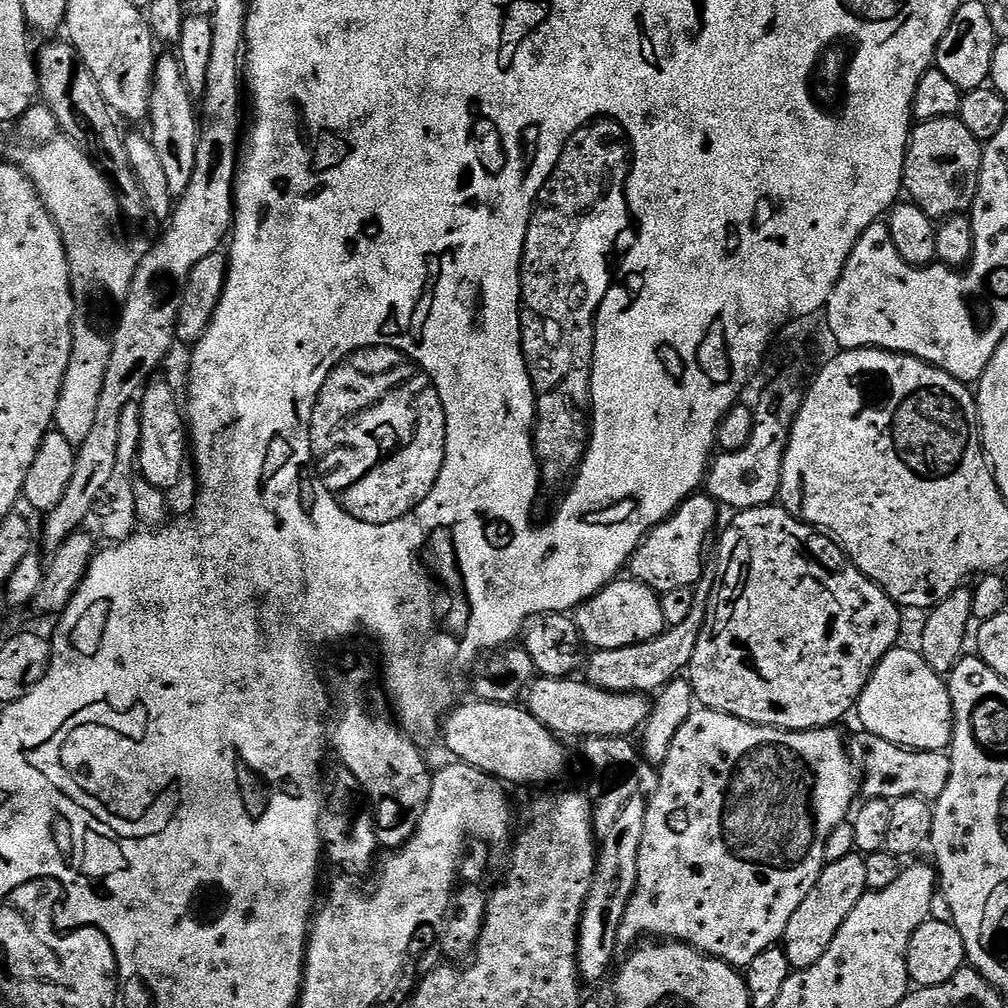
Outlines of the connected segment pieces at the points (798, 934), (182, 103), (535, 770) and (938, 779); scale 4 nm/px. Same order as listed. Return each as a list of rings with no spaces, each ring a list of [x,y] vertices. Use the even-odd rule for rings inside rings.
[[[855,851],[846,858],[838,858],[838,862],[825,863],[818,882],[814,882],[814,890],[806,894],[802,906],[794,910],[794,915],[786,925],[782,947],[793,969],[814,966],[814,962],[818,962],[818,958],[822,958],[822,954],[830,950],[830,942],[834,942],[838,930],[842,930],[842,922],[850,918],[850,910],[858,906],[867,891],[866,862],[861,853]]]
[[[161,55],[157,59],[156,72],[152,76],[152,93],[147,121],[150,125],[152,124],[150,139],[158,154],[158,162],[162,162],[162,170],[166,173],[168,195],[178,198],[186,194],[186,186],[190,186],[190,177],[194,175],[194,158],[198,154],[200,126],[197,105],[194,103],[191,90],[186,86],[180,69],[180,61],[175,55]]]
[[[471,703],[453,707],[442,724],[442,743],[456,755],[459,763],[474,766],[508,786],[548,784],[567,770],[565,741],[542,726],[542,722],[538,722],[527,707]]]
[[[860,730],[857,733],[853,740],[847,741],[846,747],[867,799],[894,801],[907,796],[921,796],[926,801],[935,802],[942,790],[946,790],[952,769],[952,757],[947,751],[923,752],[903,748],[894,742],[886,742],[886,738],[878,738],[873,732]]]

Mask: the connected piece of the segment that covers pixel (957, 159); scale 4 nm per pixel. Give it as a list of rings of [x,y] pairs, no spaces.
[[[951,116],[950,118],[938,118],[937,120],[926,120],[917,123],[912,129],[912,135],[908,146],[908,157],[904,159],[904,183],[902,185],[903,191],[907,193],[907,195],[908,192],[912,195],[909,196],[911,203],[917,204],[927,216],[931,216],[933,221],[936,222],[943,221],[949,216],[959,216],[967,213],[976,200],[978,186],[980,185],[980,171],[982,170],[982,164],[986,159],[986,153],[980,148],[983,148],[981,141],[976,140],[974,134],[970,134],[970,130],[966,130],[966,126],[962,126],[962,122],[956,116]]]

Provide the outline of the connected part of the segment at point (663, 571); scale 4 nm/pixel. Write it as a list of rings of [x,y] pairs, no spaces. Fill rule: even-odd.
[[[700,490],[681,502],[671,516],[666,517],[647,536],[633,554],[630,561],[631,579],[650,586],[658,594],[679,590],[681,586],[692,588],[706,575],[704,547],[717,531],[716,511],[718,505],[707,491]]]

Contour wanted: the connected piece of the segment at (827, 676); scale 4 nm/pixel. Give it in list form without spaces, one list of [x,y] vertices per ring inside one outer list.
[[[769,506],[767,508],[745,508],[737,511],[736,516],[728,524],[728,529],[724,533],[721,531],[720,536],[720,561],[716,564],[714,575],[716,581],[714,582],[714,590],[712,597],[708,603],[708,613],[706,614],[706,622],[702,626],[702,634],[698,634],[698,646],[694,646],[694,658],[690,658],[686,669],[686,679],[692,685],[692,692],[695,699],[709,712],[721,712],[722,714],[730,714],[739,720],[745,720],[751,724],[760,724],[764,728],[781,728],[787,732],[805,732],[806,730],[814,730],[815,728],[830,728],[839,725],[840,719],[847,714],[848,711],[855,709],[860,702],[860,695],[862,690],[868,684],[868,679],[871,678],[872,672],[878,666],[878,662],[882,662],[882,658],[892,648],[897,647],[901,643],[900,640],[900,615],[902,609],[900,605],[895,604],[892,599],[884,591],[880,589],[877,584],[870,578],[866,578],[866,574],[862,574],[854,567],[852,561],[848,559],[840,550],[839,544],[833,542],[831,539],[825,538],[823,535],[817,534],[809,525],[795,519],[782,506]]]

